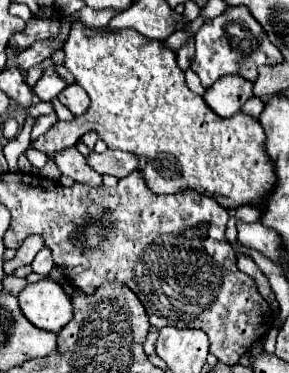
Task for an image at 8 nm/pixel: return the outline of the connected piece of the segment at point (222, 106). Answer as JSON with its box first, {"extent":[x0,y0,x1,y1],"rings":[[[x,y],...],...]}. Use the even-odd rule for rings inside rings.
{"extent":[204,75,252,117],"rings":[[[228,75],[220,77],[220,81],[216,81],[216,85],[212,85],[206,91],[204,101],[216,115],[232,117],[242,109],[242,105],[250,97],[252,97],[252,83],[244,77]]]}

